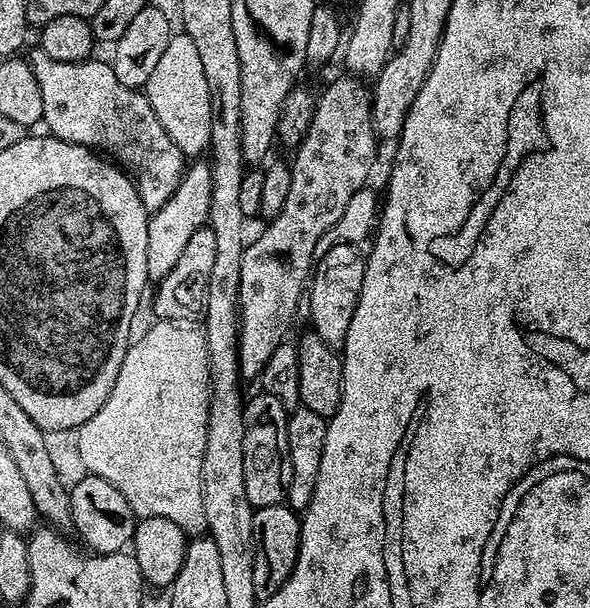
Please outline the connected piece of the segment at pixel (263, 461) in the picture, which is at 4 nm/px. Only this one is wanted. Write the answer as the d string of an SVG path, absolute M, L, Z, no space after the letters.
M258 392L246 399L245 416L245 494L252 508L277 506L286 499L291 479L289 436L287 435L288 411L277 396Z

